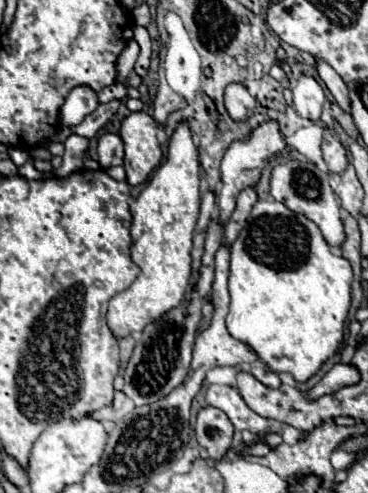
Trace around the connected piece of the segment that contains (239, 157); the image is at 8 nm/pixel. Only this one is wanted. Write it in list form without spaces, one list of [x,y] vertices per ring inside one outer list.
[[[265,122],[261,126],[257,126],[247,140],[241,140],[241,142],[233,142],[229,146],[229,150],[225,152],[225,158],[221,162],[221,188],[217,190],[217,208],[219,208],[219,224],[225,226],[229,216],[233,214],[235,210],[235,200],[237,200],[237,194],[245,188],[245,186],[255,186],[257,180],[259,180],[259,174],[263,170],[263,164],[267,162],[269,156],[277,154],[279,150],[283,150],[287,146],[285,138],[281,136],[279,132],[279,126],[275,122]]]

